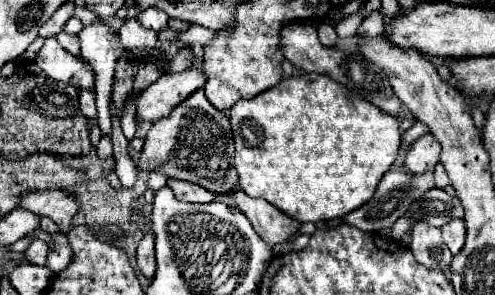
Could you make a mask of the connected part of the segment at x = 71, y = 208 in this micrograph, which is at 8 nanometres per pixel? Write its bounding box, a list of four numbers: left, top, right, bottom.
[19,191,81,233]

